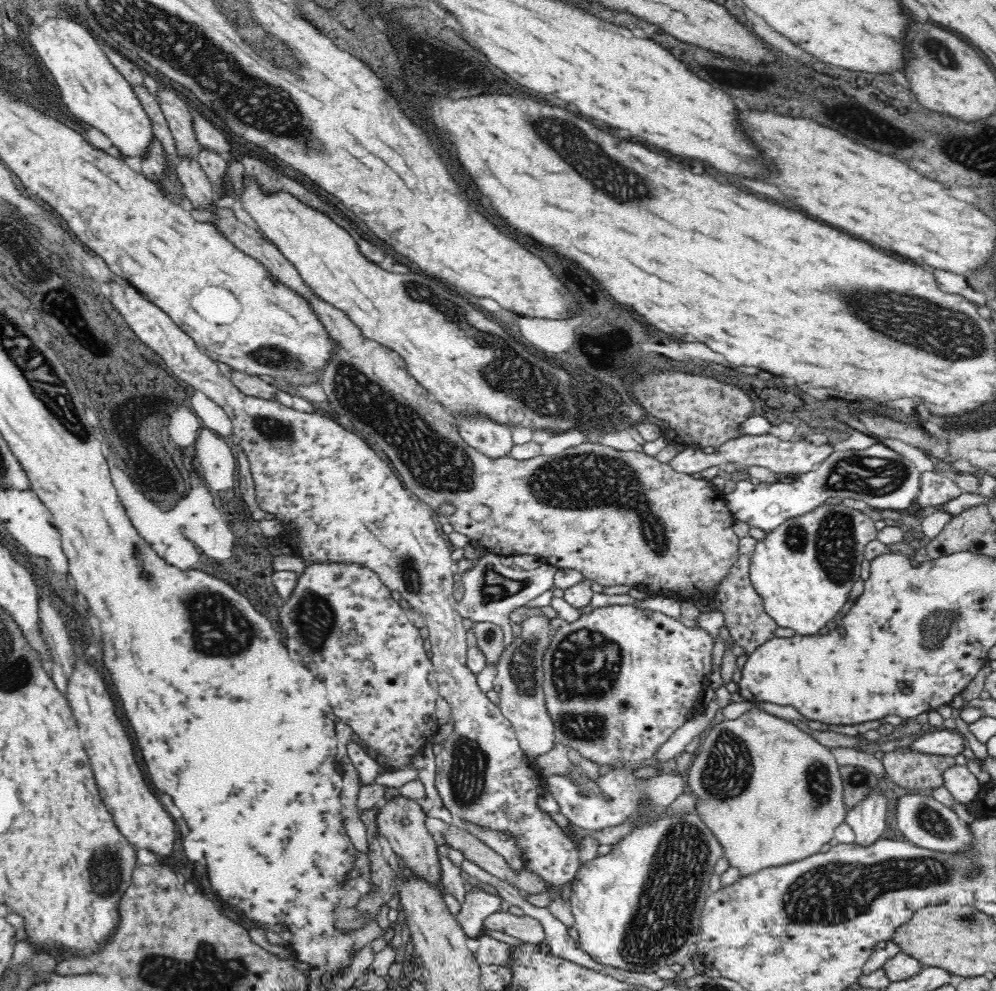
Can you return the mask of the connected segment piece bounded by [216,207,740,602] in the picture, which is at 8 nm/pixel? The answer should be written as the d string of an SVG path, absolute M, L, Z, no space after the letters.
M216 208L218 209L220 221L216 224L216 228L232 243L235 244L246 256L251 256L258 264L261 264L278 283L284 287L289 288L298 296L301 296L312 310L316 319L320 321L321 327L325 329L326 335L333 343L333 352L330 354L328 362L322 371L318 380L324 394L328 397L328 402L331 408L342 416L346 416L352 424L354 424L354 432L359 437L367 442L370 438L376 438L376 448L380 448L396 466L396 470L400 472L400 478L404 480L408 492L416 494L422 502L426 502L431 510L437 513L440 510L440 504L452 504L454 506L454 513L448 517L448 522L453 526L453 530L463 533L468 536L473 544L484 546L496 555L518 555L518 554L533 554L540 557L541 561L546 564L559 568L572 568L582 572L582 576L586 576L594 582L598 582L602 586L618 586L628 585L634 588L643 589L648 594L657 595L674 595L676 590L683 590L686 593L687 600L691 602L695 599L699 600L702 591L714 592L719 582L728 574L729 568L738 560L740 556L740 537L736 535L732 528L736 518L732 511L728 508L725 493L719 489L715 489L706 479L694 479L688 474L681 474L675 472L669 463L661 463L656 456L652 457L645 452L636 452L633 450L616 450L607 446L602 446L596 443L582 443L578 446L566 448L557 455L553 456L535 456L528 460L518 460L512 458L509 454L504 456L491 457L476 448L468 447L467 444L460 438L455 427L455 420L451 413L442 406L438 401L434 400L430 392L426 391L423 386L406 370L404 361L396 355L396 352L390 348L384 347L382 344L369 340L363 331L350 321L348 316L332 306L329 302L322 300L312 288L306 284L298 269L274 246L268 246L260 240L258 234L254 234L250 228L246 228L242 222L238 222L230 208Z

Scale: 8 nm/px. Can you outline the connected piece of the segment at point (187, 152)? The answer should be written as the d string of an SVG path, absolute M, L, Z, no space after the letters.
M160 85L158 103L168 121L173 139L175 140L175 153L177 157L186 160L199 160L203 146L199 144L194 133L194 121L190 106L180 99L174 91Z

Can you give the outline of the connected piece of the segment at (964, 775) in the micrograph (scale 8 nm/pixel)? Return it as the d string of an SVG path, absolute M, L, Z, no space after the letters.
M954 763L943 772L943 785L952 794L956 802L962 805L972 804L980 790L980 777L969 771L967 766Z

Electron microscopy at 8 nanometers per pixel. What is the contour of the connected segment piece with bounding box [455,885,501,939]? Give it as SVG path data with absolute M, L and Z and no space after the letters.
M472 885L466 892L461 910L455 916L468 938L475 939L484 932L484 922L491 914L501 910L501 900L484 887Z

